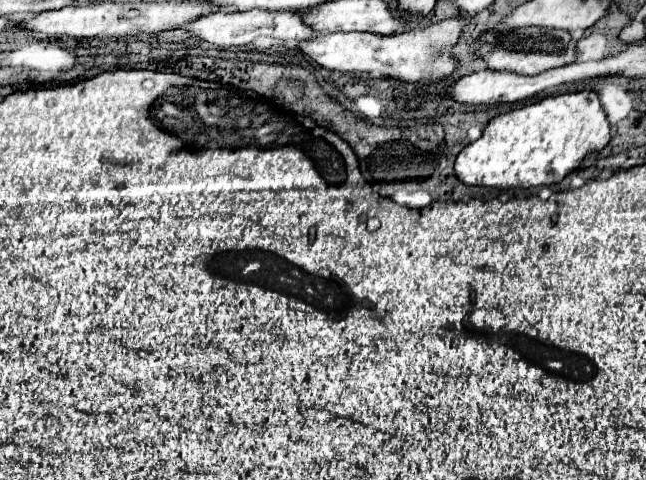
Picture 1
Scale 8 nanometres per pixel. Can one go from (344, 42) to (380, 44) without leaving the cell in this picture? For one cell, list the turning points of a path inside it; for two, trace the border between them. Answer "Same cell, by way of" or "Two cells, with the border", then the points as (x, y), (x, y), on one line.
Same cell, by way of (361, 51)

